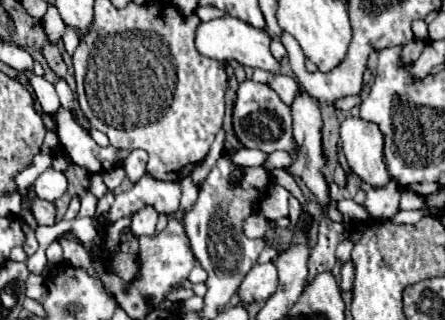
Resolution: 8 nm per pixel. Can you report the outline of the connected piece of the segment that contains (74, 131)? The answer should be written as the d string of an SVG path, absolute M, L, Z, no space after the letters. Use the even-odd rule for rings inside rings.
M63 106L57 110L57 134L61 140L61 146L69 152L73 162L91 174L103 174L117 166L121 166L119 150L113 146L99 146L93 142L93 138L75 124L69 110Z

